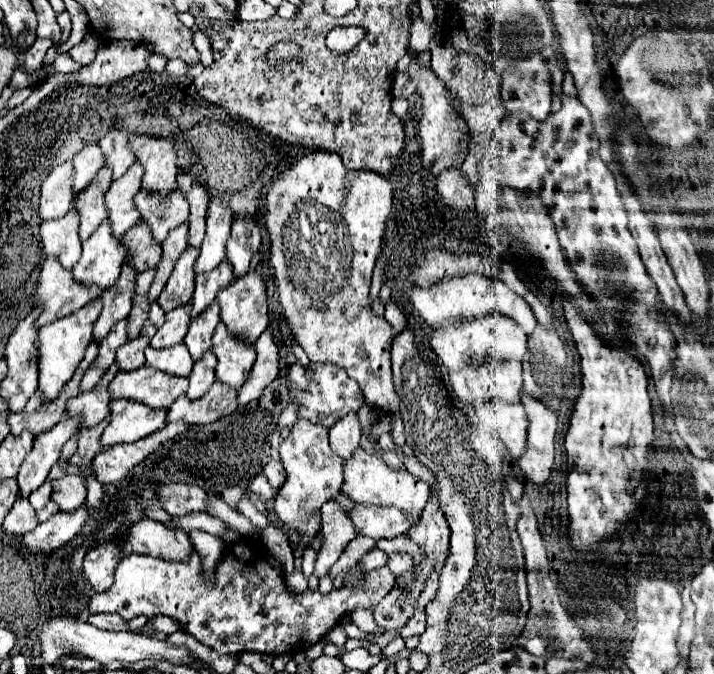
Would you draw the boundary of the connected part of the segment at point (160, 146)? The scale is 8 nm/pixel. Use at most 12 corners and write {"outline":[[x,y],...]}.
{"outline":[[130,135],[144,165],[140,191],[176,189],[178,165],[170,139]]}

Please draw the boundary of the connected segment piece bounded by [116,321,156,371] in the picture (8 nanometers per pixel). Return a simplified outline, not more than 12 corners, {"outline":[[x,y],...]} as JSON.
{"outline":[[144,321],[140,337],[116,351],[122,371],[134,371],[144,365],[144,349],[156,327]]}

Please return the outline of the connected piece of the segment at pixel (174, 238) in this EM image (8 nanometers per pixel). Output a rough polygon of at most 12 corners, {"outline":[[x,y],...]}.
{"outline":[[188,225],[168,233],[160,265],[148,291],[154,303],[164,289],[176,259],[188,247]]}

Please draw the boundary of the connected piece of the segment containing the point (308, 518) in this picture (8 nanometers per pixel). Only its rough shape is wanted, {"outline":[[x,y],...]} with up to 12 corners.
{"outline":[[296,421],[280,445],[286,481],[276,513],[298,533],[320,531],[338,495],[342,459],[328,429]]}

